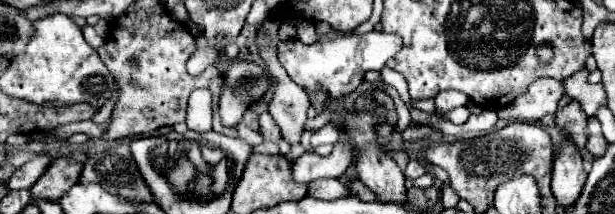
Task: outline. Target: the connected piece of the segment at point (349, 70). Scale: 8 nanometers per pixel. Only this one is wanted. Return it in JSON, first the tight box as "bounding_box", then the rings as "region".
{"bounding_box":[278,31,400,99],"region":[[[370,31],[364,35],[338,35],[316,41],[314,45],[304,45],[298,39],[280,41],[278,59],[288,71],[292,81],[300,85],[306,93],[328,93],[330,99],[340,99],[360,87],[368,71],[380,71],[388,59],[400,51],[400,37],[386,35],[382,31]]]}

